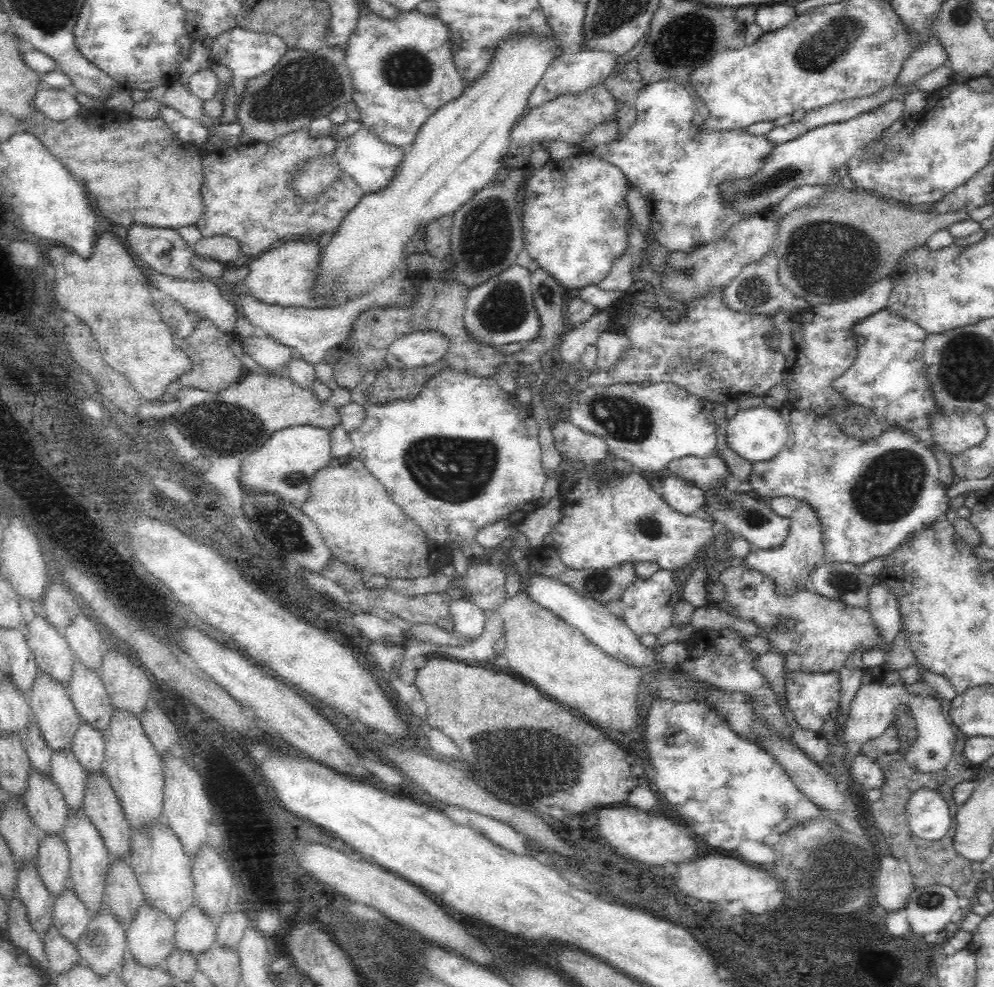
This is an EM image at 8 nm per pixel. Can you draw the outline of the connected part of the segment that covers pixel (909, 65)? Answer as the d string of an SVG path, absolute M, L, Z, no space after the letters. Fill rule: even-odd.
M930 38L928 44L924 44L922 48L918 48L912 58L906 62L902 76L898 78L898 82L912 82L916 78L920 78L922 74L938 68L940 64L946 64L950 60L950 54L946 50L946 46L938 40L938 38Z

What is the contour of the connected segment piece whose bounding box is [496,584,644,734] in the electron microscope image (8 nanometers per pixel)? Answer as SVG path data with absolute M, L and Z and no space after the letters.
M522 584L512 596L506 596L496 614L504 622L502 658L510 672L524 674L538 690L576 708L588 720L596 720L598 726L610 726L612 732L620 734L630 732L638 720L636 688L644 676L642 670L628 668L606 656L578 628L566 624L560 614L540 604L532 596L530 584Z

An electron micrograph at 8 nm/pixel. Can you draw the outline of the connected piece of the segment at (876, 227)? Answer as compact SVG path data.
M838 184L784 218L776 242L780 284L814 306L846 300L870 284L886 280L904 248L922 246L934 232L948 230L952 224L968 218L970 212L962 210L944 216L904 210L866 192L850 194Z

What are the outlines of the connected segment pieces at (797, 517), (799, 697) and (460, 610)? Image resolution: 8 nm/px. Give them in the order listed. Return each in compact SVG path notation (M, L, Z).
M800 500L798 508L794 510L792 518L792 528L790 528L790 536L786 538L782 548L776 550L758 550L754 548L752 554L746 558L750 562L750 566L768 572L780 586L790 588L790 586L802 586L808 582L808 570L824 560L824 550L820 544L820 536L822 536L822 522L818 516L818 510L808 502L808 500Z
M796 674L786 680L786 688L798 724L812 734L822 734L824 724L830 720L830 712L842 702L840 674Z
M452 600L450 604L450 616L454 624L454 632L462 638L468 638L470 642L478 640L486 630L486 612L478 608L470 600Z

